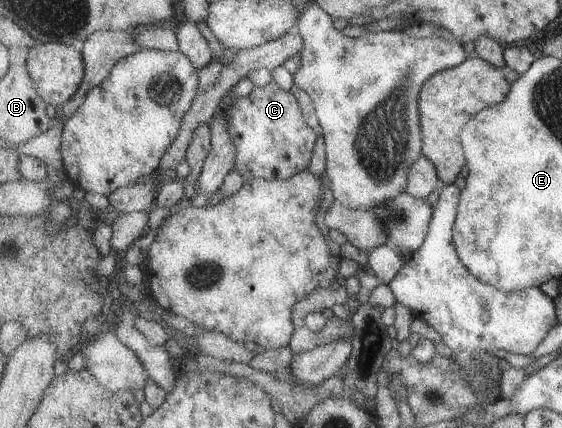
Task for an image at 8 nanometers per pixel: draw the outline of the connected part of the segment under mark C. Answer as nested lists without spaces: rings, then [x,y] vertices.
[[[273,81],[265,88],[254,88],[248,96],[238,97],[228,111],[228,127],[238,148],[235,170],[242,172],[247,182],[254,178],[290,179],[307,170],[318,140],[318,134],[304,118],[298,98]]]

